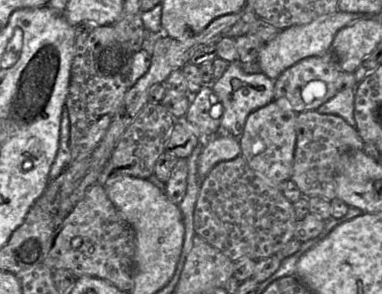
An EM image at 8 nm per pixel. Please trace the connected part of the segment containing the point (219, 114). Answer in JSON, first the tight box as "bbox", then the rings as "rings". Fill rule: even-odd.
{"bbox":[212,62,274,138],"rings":[[[229,62],[223,75],[213,84],[212,92],[220,102],[212,105],[212,117],[220,120],[220,127],[228,130],[232,136],[239,138],[243,133],[247,116],[273,101],[274,80],[262,72],[245,73],[240,62]]]}

